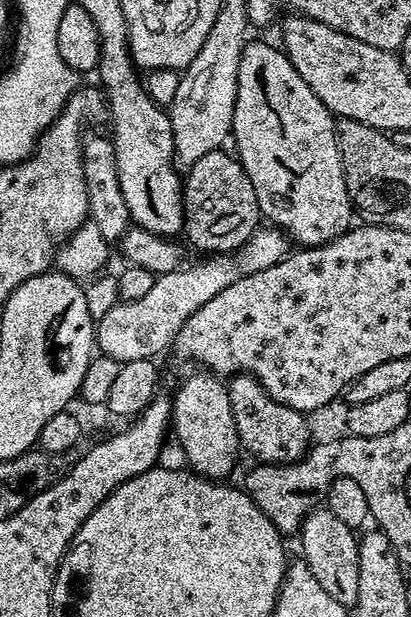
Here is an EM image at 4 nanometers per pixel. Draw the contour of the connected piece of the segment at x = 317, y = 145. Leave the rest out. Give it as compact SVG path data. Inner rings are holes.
M260 40L254 41L253 44L252 41L245 43L238 62L238 90L236 91L236 101L234 102L231 139L233 141L236 140L237 149L235 148L235 151L238 153L240 165L244 167L245 174L247 174L254 186L254 194L258 198L260 215L265 221L271 222L275 227L283 230L295 243L297 240L297 245L300 246L325 244L328 240L333 240L334 237L349 231L350 225L353 223L351 220L354 220L354 209L352 200L348 197L348 191L346 190L344 167L342 166L342 158L336 141L336 120L322 96L315 93L314 90L310 90L310 86L306 86L306 82L302 82L302 74L298 74L298 70L294 70L294 66L288 61L288 57L284 55L279 47L271 48L270 45L263 44Z

